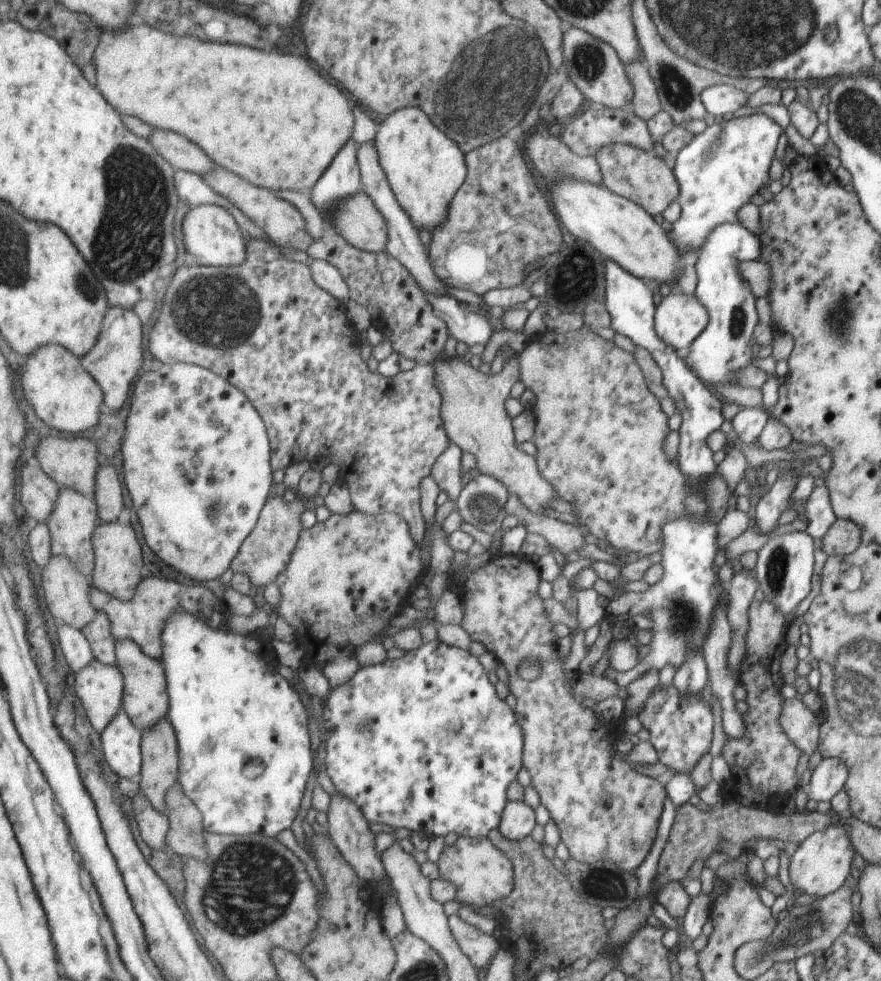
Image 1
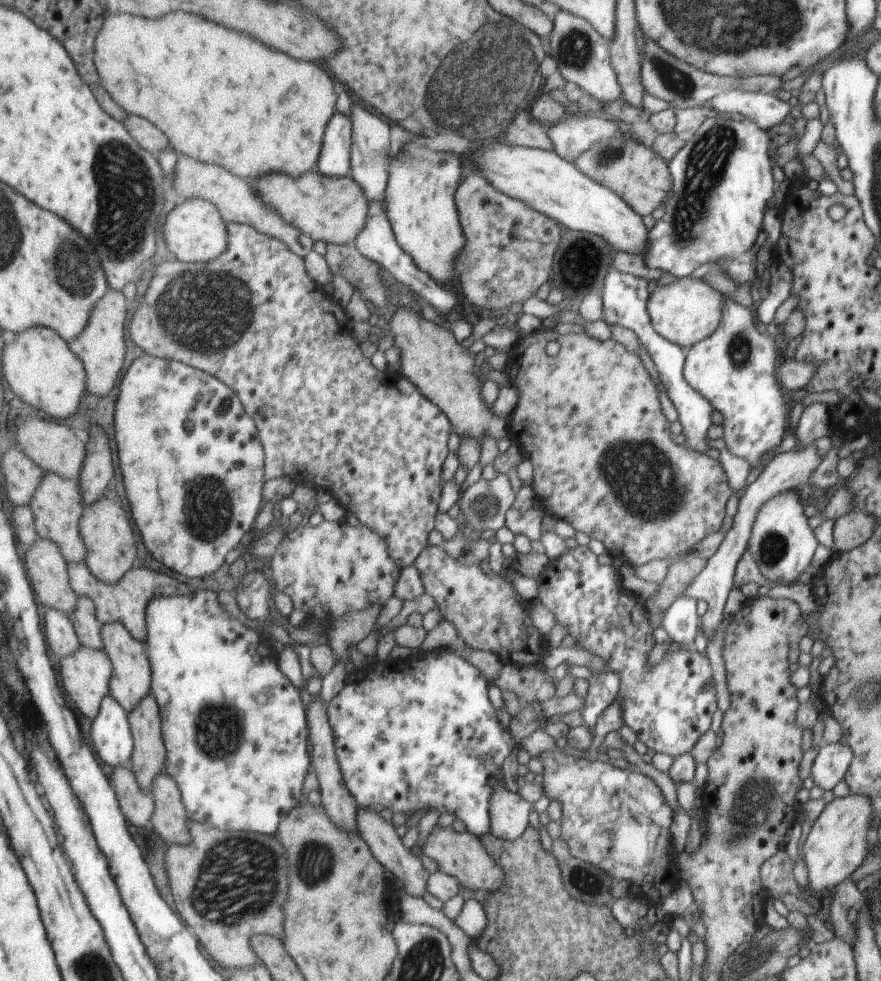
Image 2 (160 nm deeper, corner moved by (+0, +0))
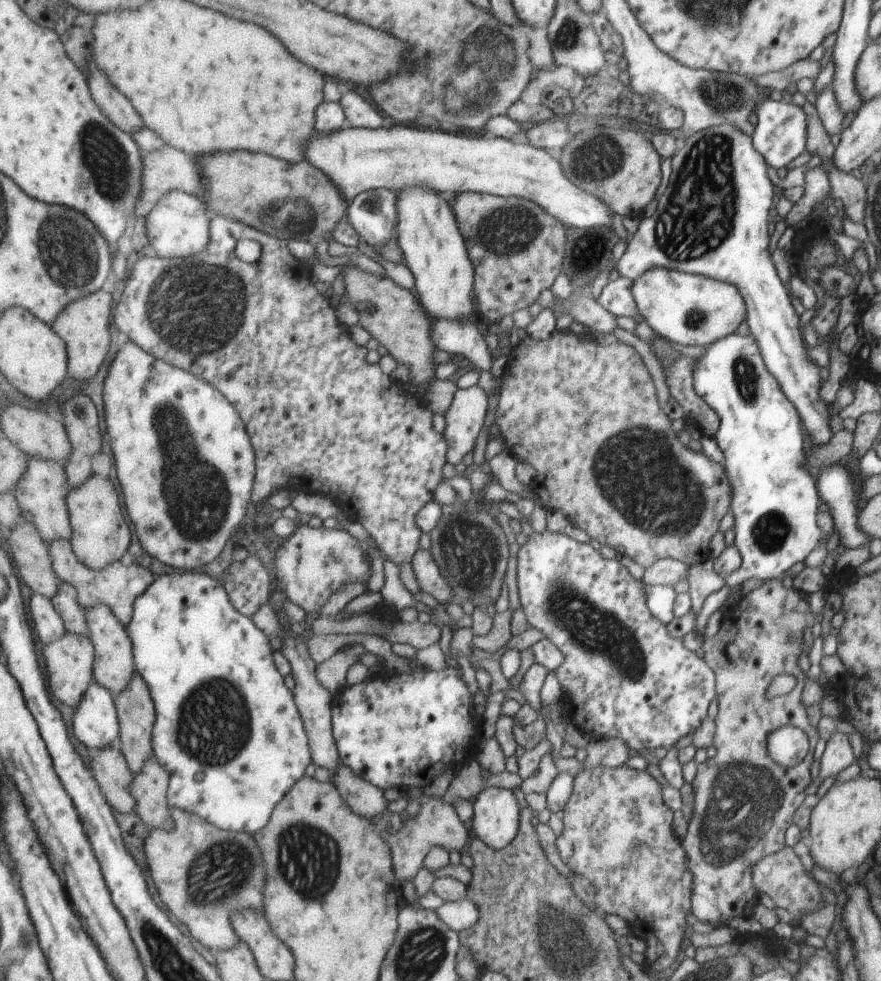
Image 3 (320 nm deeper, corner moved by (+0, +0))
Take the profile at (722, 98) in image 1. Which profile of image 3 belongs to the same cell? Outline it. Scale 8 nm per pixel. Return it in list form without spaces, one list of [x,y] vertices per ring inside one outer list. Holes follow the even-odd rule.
[[[761,97],[753,112],[754,132],[751,134],[754,147],[764,156],[771,168],[783,168],[806,150],[806,115],[801,107],[783,101]]]

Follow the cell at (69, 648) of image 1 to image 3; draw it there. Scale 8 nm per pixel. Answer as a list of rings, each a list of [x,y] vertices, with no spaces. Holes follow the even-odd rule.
[[[31,592],[30,616],[38,639],[43,644],[55,642],[66,636],[66,626],[61,615],[55,610],[52,600],[44,594]]]

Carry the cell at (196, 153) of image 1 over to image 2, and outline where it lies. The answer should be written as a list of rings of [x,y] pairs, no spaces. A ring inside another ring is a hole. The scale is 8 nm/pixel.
[[[127,113],[124,125],[128,128],[131,136],[145,149],[158,157],[161,150],[172,147],[168,136],[150,120],[138,114]]]

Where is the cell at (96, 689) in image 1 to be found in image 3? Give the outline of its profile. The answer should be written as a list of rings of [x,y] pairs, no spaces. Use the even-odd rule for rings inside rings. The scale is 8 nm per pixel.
[[[67,631],[66,636],[63,635],[55,642],[45,644],[42,655],[53,696],[76,709],[84,698],[85,691],[95,681],[96,650],[92,640],[87,635]]]

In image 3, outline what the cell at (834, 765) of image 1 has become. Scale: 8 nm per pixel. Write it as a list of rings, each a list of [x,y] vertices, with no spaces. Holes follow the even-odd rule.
[[[831,733],[819,759],[818,776],[822,779],[835,776],[854,762],[853,759],[853,750],[849,745],[848,734]]]

